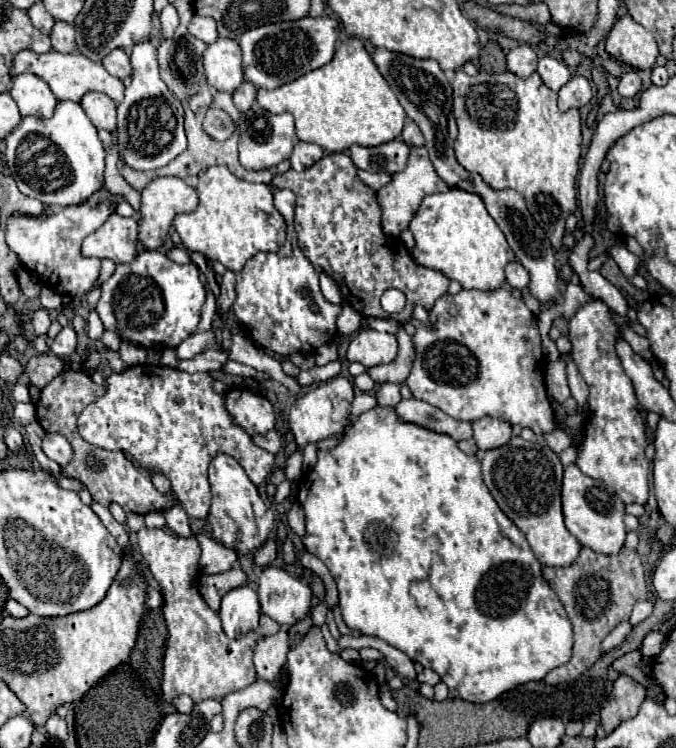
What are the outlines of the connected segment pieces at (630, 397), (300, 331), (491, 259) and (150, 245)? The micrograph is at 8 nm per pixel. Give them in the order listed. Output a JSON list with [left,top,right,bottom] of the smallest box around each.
[[569,300,649,504],[231,188,341,356],[409,188,515,290],[139,178,199,250]]

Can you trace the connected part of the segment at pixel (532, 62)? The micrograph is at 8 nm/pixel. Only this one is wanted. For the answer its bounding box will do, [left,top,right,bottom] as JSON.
[507,44,537,78]

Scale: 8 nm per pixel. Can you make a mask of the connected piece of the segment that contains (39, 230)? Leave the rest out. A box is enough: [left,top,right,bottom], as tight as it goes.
[7,204,115,298]

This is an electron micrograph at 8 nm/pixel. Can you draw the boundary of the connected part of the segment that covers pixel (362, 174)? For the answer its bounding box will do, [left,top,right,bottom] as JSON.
[359,170,391,190]

